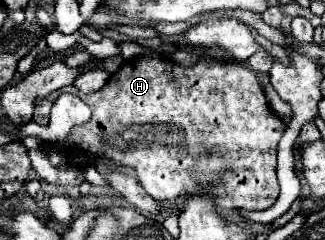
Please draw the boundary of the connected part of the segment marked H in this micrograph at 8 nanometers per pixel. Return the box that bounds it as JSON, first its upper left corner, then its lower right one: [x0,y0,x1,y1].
[32,52,286,210]

